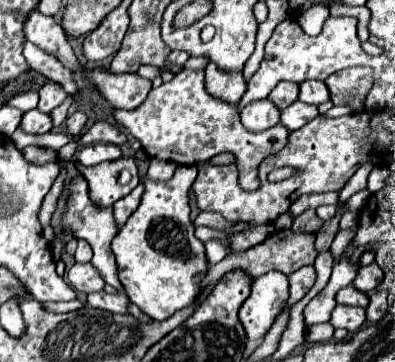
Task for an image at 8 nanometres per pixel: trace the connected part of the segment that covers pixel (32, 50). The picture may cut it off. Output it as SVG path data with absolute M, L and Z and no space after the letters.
M31 42L25 44L23 48L23 56L27 58L27 62L41 72L43 76L47 76L49 80L55 80L59 84L63 84L63 90L67 94L77 94L77 84L73 80L73 72L69 68L65 68L53 54L49 54Z

